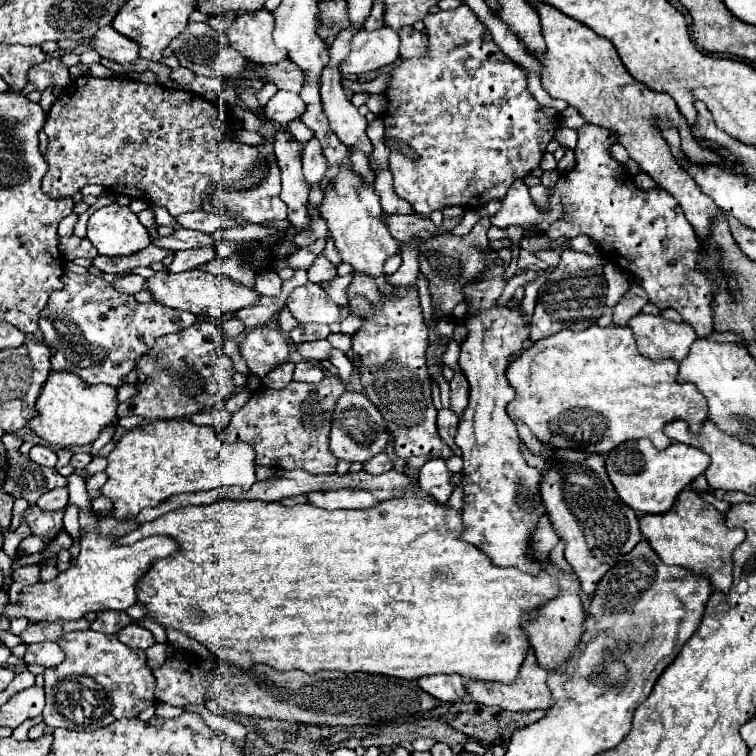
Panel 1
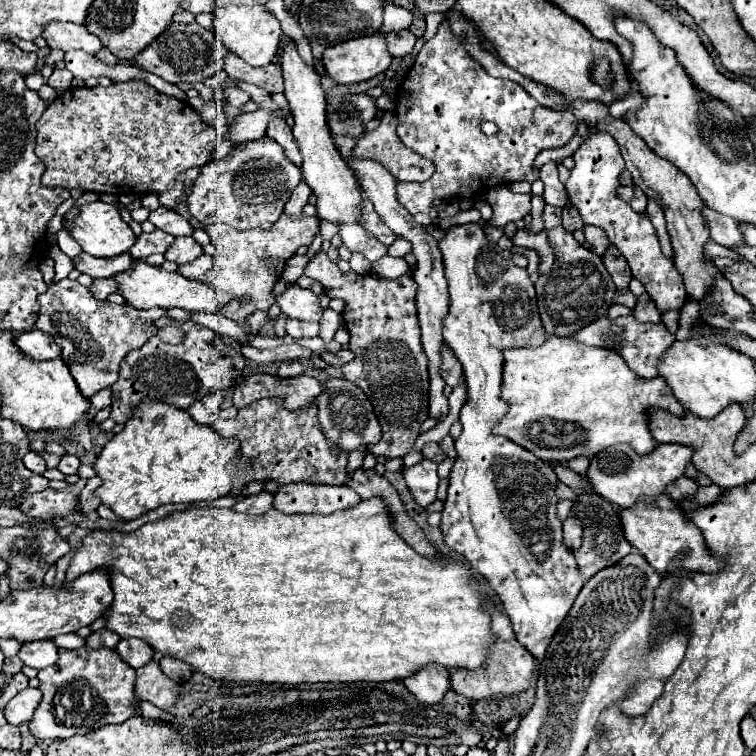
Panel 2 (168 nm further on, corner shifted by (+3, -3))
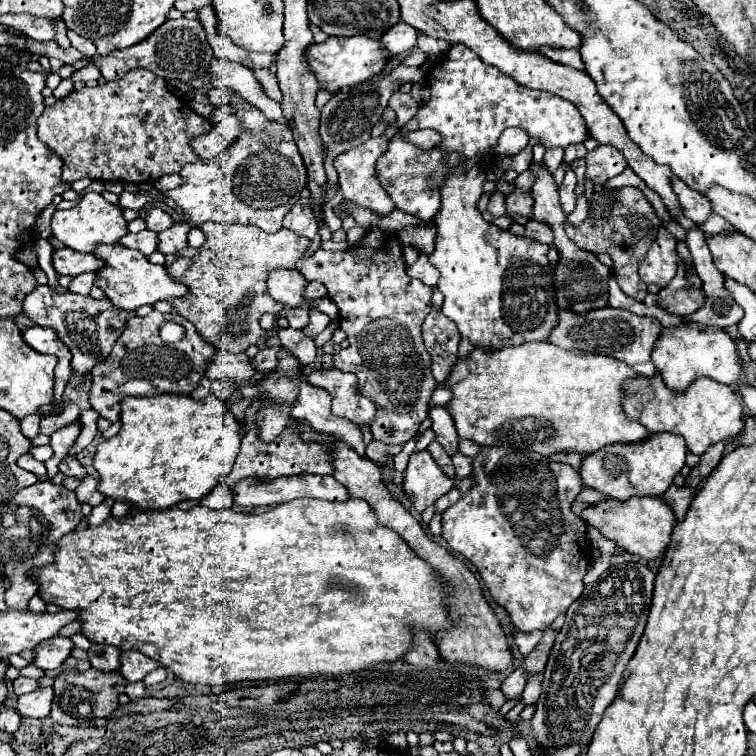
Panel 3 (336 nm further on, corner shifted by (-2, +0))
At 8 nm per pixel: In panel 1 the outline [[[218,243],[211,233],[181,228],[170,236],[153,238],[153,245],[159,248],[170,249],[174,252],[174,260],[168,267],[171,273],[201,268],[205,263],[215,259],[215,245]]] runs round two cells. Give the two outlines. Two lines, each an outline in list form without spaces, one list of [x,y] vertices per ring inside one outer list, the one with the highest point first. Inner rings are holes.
[[[181,228],[175,230],[170,236],[153,238],[153,245],[171,251],[189,250],[203,246],[215,246],[218,243],[211,233],[203,233],[195,230]]]
[[[203,246],[174,252],[174,260],[168,267],[168,271],[171,271],[171,273],[180,273],[201,268],[205,263],[209,263],[209,261],[215,259],[214,249],[214,246]]]

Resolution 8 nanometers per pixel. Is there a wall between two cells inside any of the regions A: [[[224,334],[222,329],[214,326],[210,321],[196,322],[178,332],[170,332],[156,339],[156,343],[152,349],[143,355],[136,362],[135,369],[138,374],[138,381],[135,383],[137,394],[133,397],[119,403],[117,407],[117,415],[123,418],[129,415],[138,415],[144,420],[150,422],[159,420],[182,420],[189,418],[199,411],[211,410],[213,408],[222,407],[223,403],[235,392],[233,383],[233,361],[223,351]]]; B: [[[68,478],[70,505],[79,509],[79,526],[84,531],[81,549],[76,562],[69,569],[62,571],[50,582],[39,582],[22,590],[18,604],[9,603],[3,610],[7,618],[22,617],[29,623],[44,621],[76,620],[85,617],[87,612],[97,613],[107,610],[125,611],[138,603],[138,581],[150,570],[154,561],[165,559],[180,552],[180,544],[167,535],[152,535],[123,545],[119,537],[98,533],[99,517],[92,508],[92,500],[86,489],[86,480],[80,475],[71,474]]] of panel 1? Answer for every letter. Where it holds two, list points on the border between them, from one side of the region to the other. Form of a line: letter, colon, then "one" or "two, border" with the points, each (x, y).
A: one
B: one

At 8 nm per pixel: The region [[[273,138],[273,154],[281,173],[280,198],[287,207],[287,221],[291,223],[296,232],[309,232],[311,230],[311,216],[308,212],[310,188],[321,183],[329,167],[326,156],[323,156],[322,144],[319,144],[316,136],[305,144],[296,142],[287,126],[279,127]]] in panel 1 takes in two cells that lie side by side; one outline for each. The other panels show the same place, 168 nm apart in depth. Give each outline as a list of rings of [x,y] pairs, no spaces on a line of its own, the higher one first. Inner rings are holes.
[[[287,126],[279,127],[273,138],[273,154],[281,173],[280,198],[287,207],[287,221],[296,232],[309,232],[311,216],[308,212],[308,197],[312,187],[306,184],[303,176],[303,144],[293,139]]]
[[[316,136],[303,144],[301,163],[306,184],[310,184],[311,187],[318,186],[325,177],[329,166],[326,156],[323,156],[322,144],[319,144]]]

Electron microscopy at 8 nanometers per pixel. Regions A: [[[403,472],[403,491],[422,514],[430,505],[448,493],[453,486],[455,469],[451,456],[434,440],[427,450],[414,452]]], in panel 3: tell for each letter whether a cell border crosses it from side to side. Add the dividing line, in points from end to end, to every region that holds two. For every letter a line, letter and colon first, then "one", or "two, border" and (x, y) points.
A: two, border (427, 449), (439, 467), (452, 479)

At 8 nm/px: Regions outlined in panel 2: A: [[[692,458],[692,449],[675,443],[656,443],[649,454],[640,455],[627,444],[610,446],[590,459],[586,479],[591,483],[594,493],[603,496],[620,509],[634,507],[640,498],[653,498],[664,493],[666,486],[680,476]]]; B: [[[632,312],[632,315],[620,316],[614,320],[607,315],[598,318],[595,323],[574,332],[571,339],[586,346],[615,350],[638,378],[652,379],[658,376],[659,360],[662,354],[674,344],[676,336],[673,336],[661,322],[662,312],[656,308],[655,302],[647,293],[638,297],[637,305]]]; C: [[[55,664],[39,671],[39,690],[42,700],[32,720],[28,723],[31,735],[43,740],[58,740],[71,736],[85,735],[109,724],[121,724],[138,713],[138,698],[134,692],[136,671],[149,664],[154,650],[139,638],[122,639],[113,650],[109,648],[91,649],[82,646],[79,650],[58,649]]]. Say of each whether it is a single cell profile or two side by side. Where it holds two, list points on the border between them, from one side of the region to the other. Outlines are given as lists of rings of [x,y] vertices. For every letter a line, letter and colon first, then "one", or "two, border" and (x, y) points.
A: one
B: two, border (631, 315), (641, 321), (661, 323)
C: two, border (114, 648), (114, 651), (136, 670)

